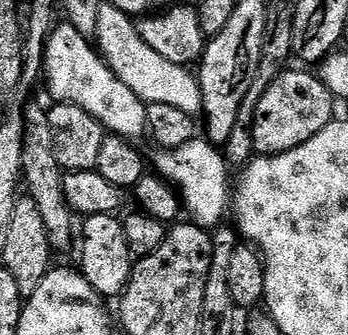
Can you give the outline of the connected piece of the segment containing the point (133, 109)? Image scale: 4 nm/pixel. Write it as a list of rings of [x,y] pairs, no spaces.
[[[63,22],[58,26],[51,29],[51,35],[47,38],[47,44],[43,47],[43,75],[42,79],[47,80],[47,88],[51,91],[51,100],[60,104],[72,104],[73,106],[81,106],[81,110],[85,110],[85,114],[89,114],[99,124],[103,125],[104,129],[112,136],[124,136],[126,140],[132,142],[138,141],[138,136],[141,137],[146,133],[147,130],[147,105],[143,101],[137,98],[137,94],[133,94],[133,90],[129,90],[129,86],[125,86],[125,82],[121,82],[121,78],[117,78],[113,74],[113,70],[106,64],[102,56],[99,55],[98,51],[93,47],[92,41],[88,37],[83,36],[77,30],[73,30],[73,26],[69,23]]]

